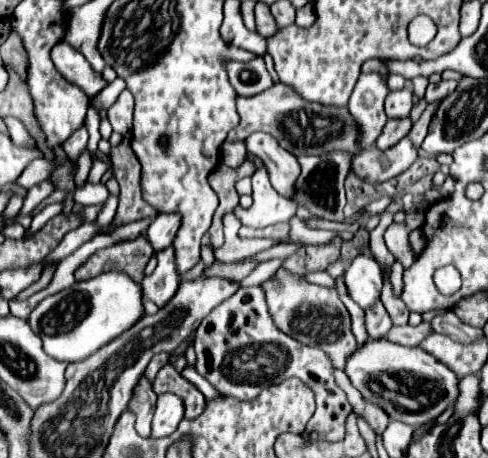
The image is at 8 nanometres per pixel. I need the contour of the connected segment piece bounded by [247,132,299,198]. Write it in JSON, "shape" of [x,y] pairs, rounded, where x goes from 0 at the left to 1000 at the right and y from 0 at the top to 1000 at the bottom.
{"shape":[[[523,288],[506,301],[506,328],[527,336],[555,384],[555,406],[584,432],[605,428],[605,393],[613,389],[613,354],[584,332],[564,301],[543,288]]]}

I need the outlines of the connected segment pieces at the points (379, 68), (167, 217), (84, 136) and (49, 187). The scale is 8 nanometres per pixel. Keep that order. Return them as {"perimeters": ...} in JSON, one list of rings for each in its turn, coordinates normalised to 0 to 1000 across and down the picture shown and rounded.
{"perimeters":[[[[756,129],[740,144],[740,157],[777,157],[781,164],[795,166],[797,157],[779,129]]],[[[359,463],[322,472],[309,485],[309,493],[301,498],[301,524],[309,528],[318,550],[350,537],[350,524],[359,520],[359,507],[367,502],[367,489],[371,489],[371,480],[367,480],[367,472],[359,472]]],[[[174,275],[156,284],[129,314],[127,323],[137,336],[137,343],[154,352],[166,332],[178,323],[178,312],[182,306],[182,293]]],[[[92,393],[92,397],[68,406],[68,410],[55,419],[55,432],[51,432],[51,445],[47,445],[43,467],[59,467],[59,463],[64,463],[84,437],[92,437],[109,415],[113,415],[113,397],[105,397],[105,393]]]]}

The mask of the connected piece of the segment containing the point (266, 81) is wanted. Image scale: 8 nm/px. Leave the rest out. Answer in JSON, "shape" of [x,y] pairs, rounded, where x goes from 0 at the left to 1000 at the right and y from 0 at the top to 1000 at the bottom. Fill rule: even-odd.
{"shape":[[[539,127],[514,135],[465,135],[465,166],[490,210],[518,210],[559,188],[559,175],[543,148]]]}

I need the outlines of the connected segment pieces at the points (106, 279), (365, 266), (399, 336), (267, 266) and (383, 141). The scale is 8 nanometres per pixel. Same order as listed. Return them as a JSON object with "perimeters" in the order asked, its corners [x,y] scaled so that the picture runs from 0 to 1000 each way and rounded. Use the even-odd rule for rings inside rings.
{"perimeters":[[[[215,594],[174,616],[92,651],[55,694],[59,712],[88,742],[88,764],[129,790],[162,790],[203,764],[211,751],[248,734],[297,690],[293,633],[256,594]]],[[[736,555],[711,585],[707,607],[703,607],[715,646],[744,672],[760,672],[777,642],[781,642],[781,624],[785,624],[785,607],[781,607],[781,585],[773,576],[768,563],[760,563],[756,555]]],[[[863,703],[859,712],[805,712],[793,734],[785,734],[789,742],[801,742],[809,751],[822,755],[855,755],[867,738],[875,738],[883,729],[883,707],[879,703]]],[[[561,563],[545,572],[531,574],[523,590],[518,590],[506,607],[500,607],[492,616],[494,624],[502,627],[533,622],[543,611],[549,611],[574,583],[578,583],[578,574],[580,568],[572,563]]],[[[822,258],[822,262],[797,262],[781,288],[781,297],[773,301],[768,319],[777,328],[793,328],[801,319],[809,319],[822,301],[830,301],[842,284],[842,262],[838,258]]]]}

